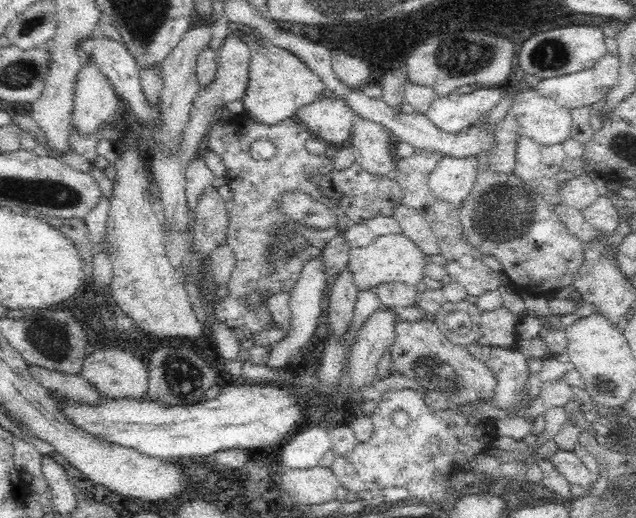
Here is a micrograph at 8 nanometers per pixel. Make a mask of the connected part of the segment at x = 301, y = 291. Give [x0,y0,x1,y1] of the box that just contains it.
[264,255,327,370]

